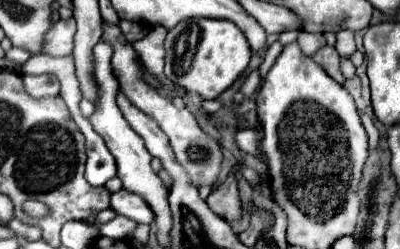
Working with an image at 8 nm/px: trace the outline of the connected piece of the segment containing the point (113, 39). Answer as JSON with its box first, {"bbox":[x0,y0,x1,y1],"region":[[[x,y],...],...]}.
{"bbox":[100,21,224,189],"region":[[[102,21],[102,37],[100,37],[100,41],[106,41],[114,49],[110,63],[112,63],[112,73],[114,73],[114,77],[118,81],[120,93],[124,93],[132,101],[132,105],[136,105],[142,113],[146,113],[148,117],[152,117],[158,123],[158,127],[166,133],[166,137],[170,141],[170,147],[172,147],[178,163],[182,165],[182,169],[190,177],[190,183],[194,187],[204,187],[206,185],[210,189],[216,189],[218,179],[220,179],[218,175],[220,175],[220,169],[222,169],[222,159],[224,159],[220,143],[200,129],[200,125],[196,123],[194,115],[188,109],[176,109],[170,101],[166,101],[164,97],[160,97],[156,89],[148,87],[140,79],[140,61],[138,61],[138,55],[132,49],[132,45],[126,41],[126,37],[122,35],[122,31],[120,31],[118,25]]]}

